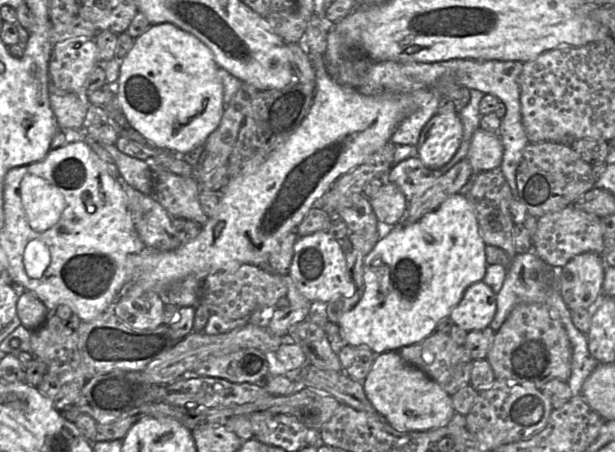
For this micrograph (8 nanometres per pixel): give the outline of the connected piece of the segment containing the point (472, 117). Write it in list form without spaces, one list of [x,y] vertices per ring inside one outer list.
[[[470,89],[469,103],[459,111],[460,118],[463,124],[463,137],[460,147],[454,157],[444,167],[444,173],[448,172],[458,158],[466,158],[470,142],[474,132],[479,128],[481,114],[479,104],[485,94],[476,89]]]

